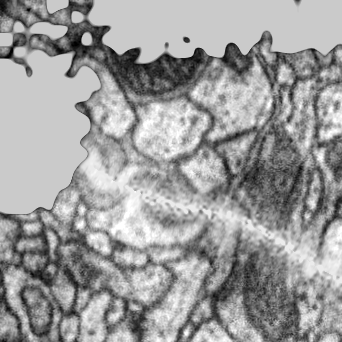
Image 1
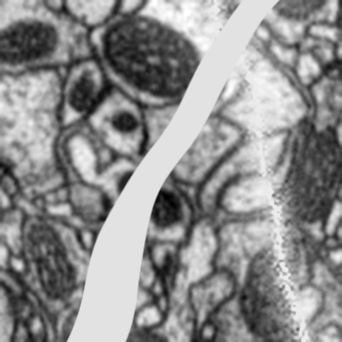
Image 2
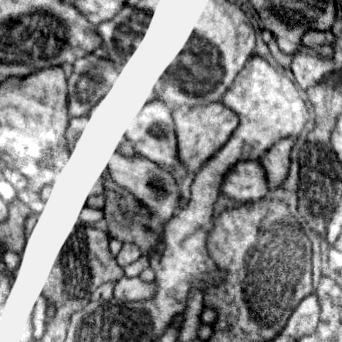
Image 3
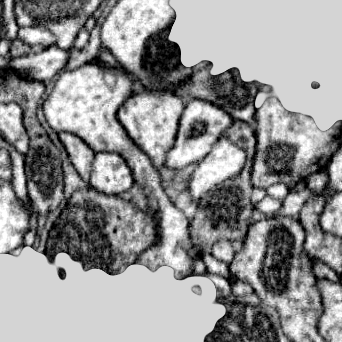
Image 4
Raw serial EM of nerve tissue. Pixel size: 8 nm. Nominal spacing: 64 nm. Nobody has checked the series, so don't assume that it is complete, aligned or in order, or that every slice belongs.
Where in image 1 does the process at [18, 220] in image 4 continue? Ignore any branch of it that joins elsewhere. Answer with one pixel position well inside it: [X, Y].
[338, 246]

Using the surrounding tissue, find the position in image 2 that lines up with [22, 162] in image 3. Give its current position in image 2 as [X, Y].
[17, 165]

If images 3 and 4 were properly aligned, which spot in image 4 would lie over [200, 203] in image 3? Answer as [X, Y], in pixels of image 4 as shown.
[154, 198]

